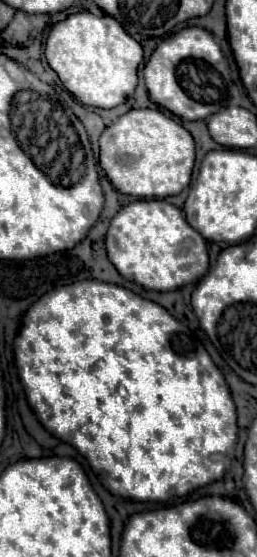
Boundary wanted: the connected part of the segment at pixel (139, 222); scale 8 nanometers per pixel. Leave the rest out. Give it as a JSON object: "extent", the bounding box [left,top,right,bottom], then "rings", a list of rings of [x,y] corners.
{"extent":[106,200,208,290],"rings":[[[134,200],[120,208],[120,212],[112,218],[108,234],[106,234],[106,250],[110,262],[116,270],[130,282],[136,282],[148,290],[176,290],[188,282],[198,282],[208,272],[208,248],[206,240],[196,232],[184,218],[182,210],[172,206],[166,200]]]}

